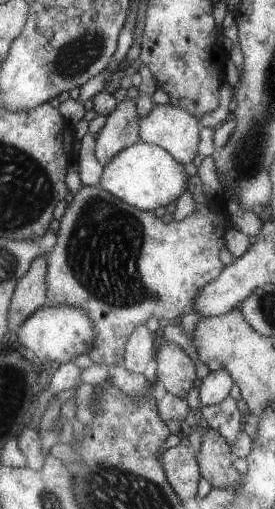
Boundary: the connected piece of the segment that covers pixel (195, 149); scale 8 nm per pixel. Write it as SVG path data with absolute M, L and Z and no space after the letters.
M171 103L159 104L151 110L151 113L140 118L140 137L143 141L158 145L166 149L177 161L193 163L193 159L199 159L199 133L202 126L199 119L191 115L186 109L178 108Z

